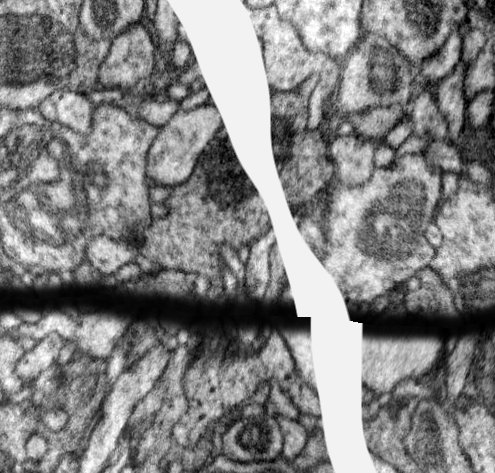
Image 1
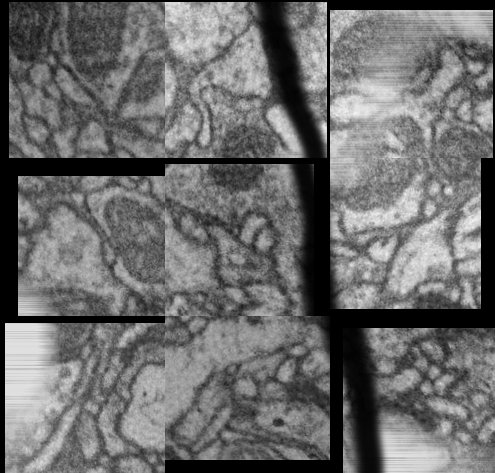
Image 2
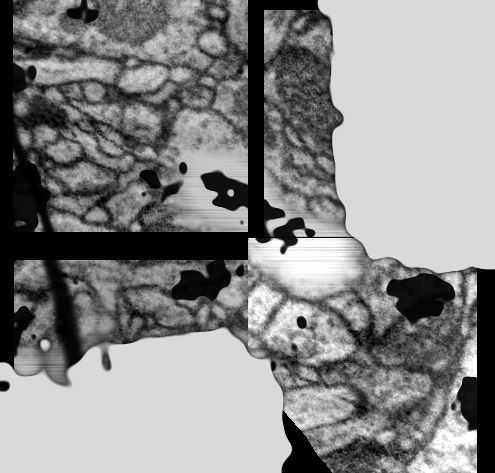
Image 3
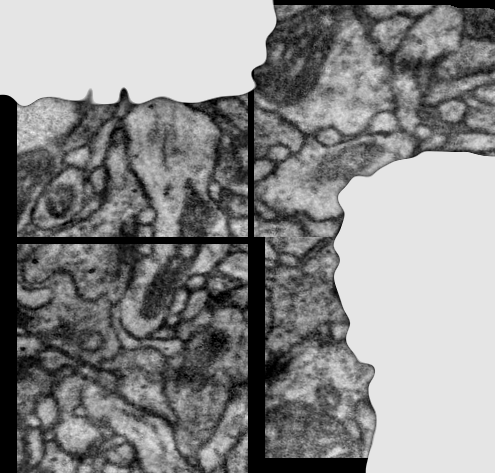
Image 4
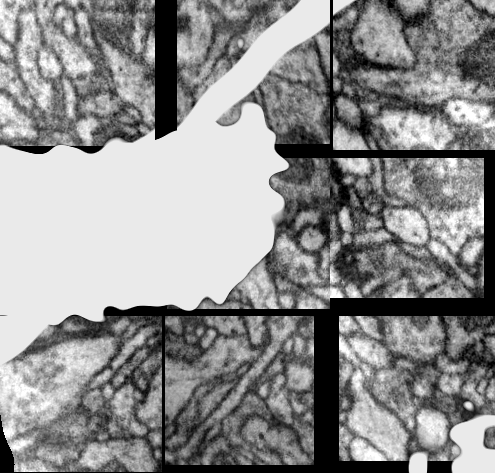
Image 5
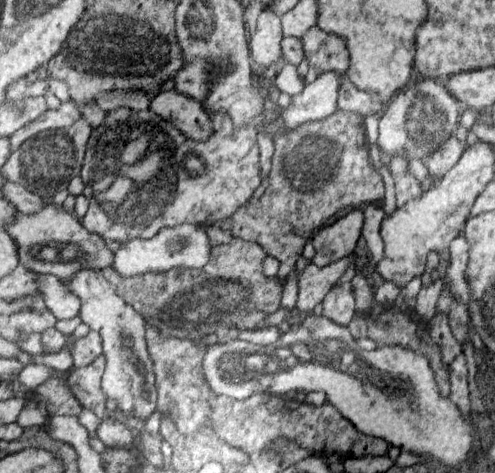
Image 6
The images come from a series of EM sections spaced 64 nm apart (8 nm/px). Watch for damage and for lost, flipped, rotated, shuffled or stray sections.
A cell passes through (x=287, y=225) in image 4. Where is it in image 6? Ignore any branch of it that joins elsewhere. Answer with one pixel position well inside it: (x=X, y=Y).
(x=339, y=306)

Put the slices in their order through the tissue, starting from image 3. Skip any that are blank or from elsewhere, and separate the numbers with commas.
3, 5, 2, 1, 4, 6

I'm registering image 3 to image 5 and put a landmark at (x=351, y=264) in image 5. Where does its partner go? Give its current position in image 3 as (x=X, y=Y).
(x=130, y=144)

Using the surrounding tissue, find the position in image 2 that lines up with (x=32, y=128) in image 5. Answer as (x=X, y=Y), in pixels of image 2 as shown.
(x=46, y=215)

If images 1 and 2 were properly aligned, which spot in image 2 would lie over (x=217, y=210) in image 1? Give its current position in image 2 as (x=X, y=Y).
(x=257, y=190)

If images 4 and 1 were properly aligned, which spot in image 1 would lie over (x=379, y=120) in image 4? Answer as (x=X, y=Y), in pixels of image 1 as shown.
(x=452, y=193)

